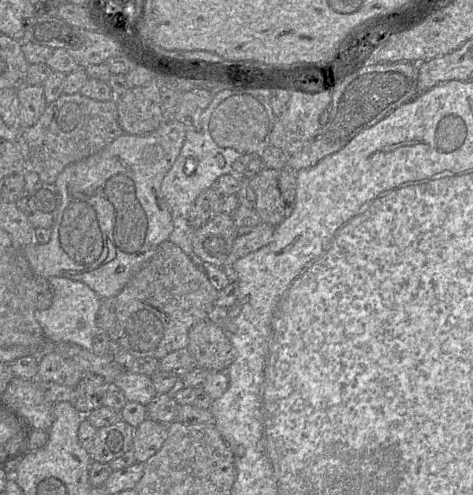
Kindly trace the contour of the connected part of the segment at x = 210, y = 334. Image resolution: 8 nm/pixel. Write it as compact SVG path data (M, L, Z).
M208 319L190 329L187 348L198 366L210 371L225 372L235 359L235 348L223 328Z

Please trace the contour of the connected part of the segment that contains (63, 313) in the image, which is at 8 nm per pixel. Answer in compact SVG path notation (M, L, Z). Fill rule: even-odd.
M66 277L48 279L54 292L53 302L48 309L35 312L44 335L51 342L65 342L93 350L93 339L100 331L97 325L97 314L102 299L85 283Z

